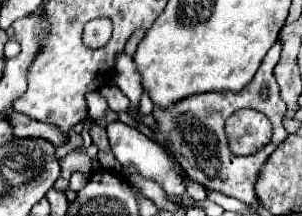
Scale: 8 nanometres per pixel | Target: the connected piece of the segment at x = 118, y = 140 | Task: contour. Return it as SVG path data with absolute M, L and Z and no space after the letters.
M120 120L108 122L108 124L106 124L106 134L108 134L110 150L114 152L114 156L116 156L116 160L118 160L120 164L128 164L128 162L136 164L136 168L140 170L142 176L152 178L152 180L156 180L158 184L162 184L162 188L166 190L166 194L168 194L170 198L174 198L174 200L180 198L180 196L186 192L186 182L182 180L182 176L180 176L180 174L176 172L176 168L174 168L176 160L174 160L174 156L172 156L166 148L158 146L156 142L152 142L150 138L146 138L140 130L132 128L132 126L128 126L128 124L122 124Z

